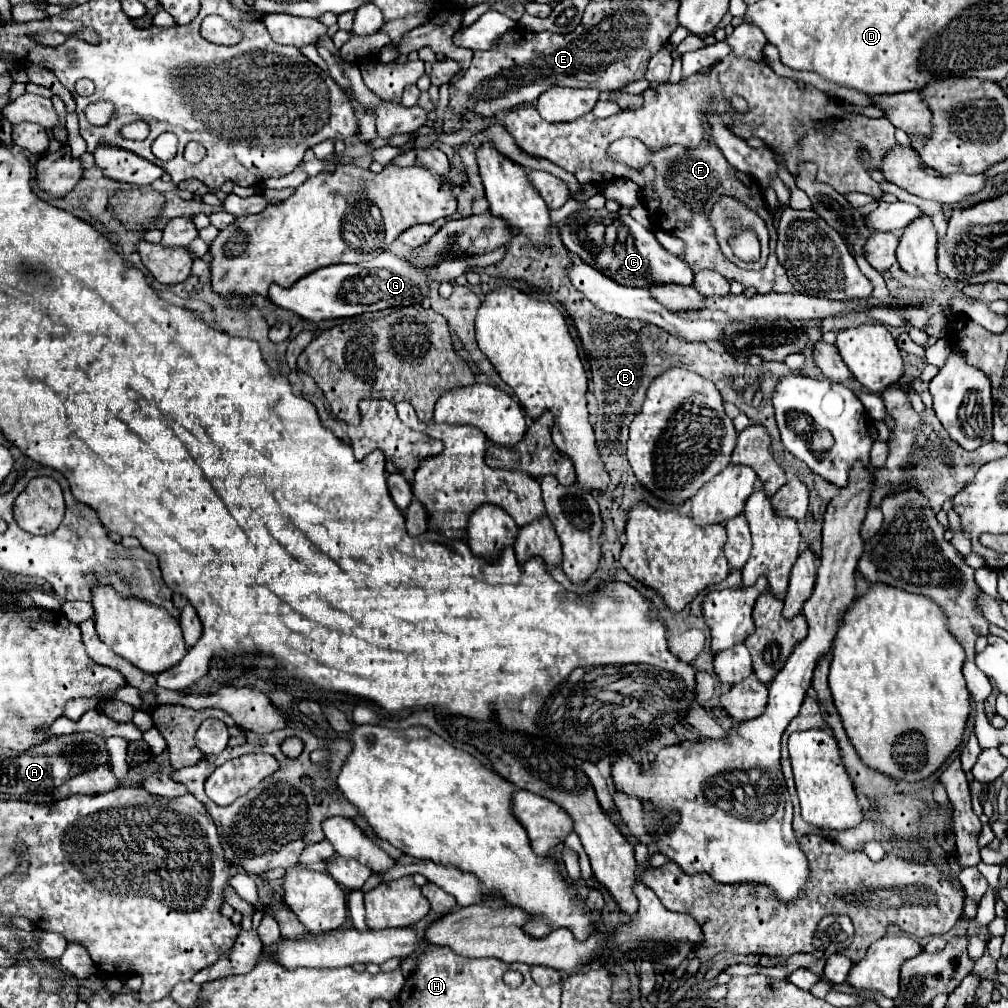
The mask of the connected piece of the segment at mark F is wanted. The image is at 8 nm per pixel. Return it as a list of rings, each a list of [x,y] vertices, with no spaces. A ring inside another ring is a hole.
[[[621,138],[609,146],[609,156],[613,160],[625,162],[635,170],[643,170],[649,164],[655,168],[655,180],[651,186],[641,188],[641,200],[649,212],[649,218],[657,228],[683,240],[685,250],[683,254],[679,254],[679,258],[685,260],[693,272],[705,268],[717,270],[721,276],[729,280],[737,280],[745,288],[747,286],[757,288],[759,294],[771,292],[777,256],[769,256],[765,268],[761,270],[741,270],[721,254],[721,248],[717,244],[715,228],[709,222],[709,210],[713,208],[713,200],[719,200],[721,196],[731,196],[735,200],[741,200],[749,210],[757,212],[759,218],[769,228],[773,228],[773,212],[765,204],[763,188],[759,186],[759,182],[753,176],[733,168],[715,144],[709,146],[709,142],[701,142],[697,148],[673,144],[673,146],[663,146],[655,152],[649,150],[645,144],[641,144],[637,138]]]

